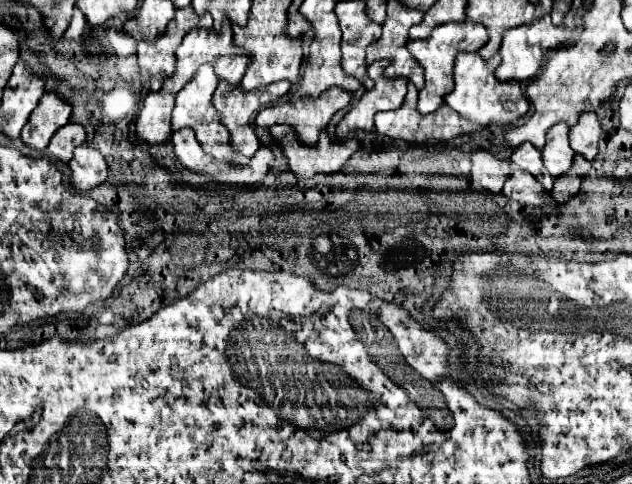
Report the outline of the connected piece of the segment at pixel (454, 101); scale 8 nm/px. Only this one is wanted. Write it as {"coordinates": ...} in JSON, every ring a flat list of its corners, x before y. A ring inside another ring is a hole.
{"coordinates":[[459,54,455,60,455,88,451,94,445,96,445,104,457,110,467,120,473,120,481,126,515,124,529,110,529,102,523,96,519,82,499,82,495,78,495,64,499,64,497,54,489,60,483,60,477,54]]}

